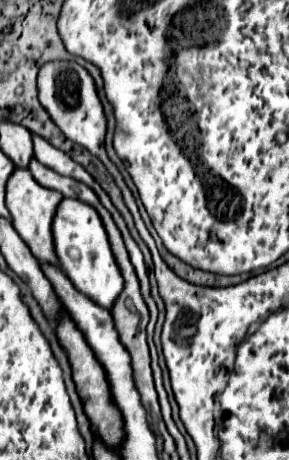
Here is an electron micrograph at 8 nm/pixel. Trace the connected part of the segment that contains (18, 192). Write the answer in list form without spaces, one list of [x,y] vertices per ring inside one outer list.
[[[14,168],[8,186],[8,210],[14,218],[14,228],[20,234],[20,238],[26,242],[26,246],[30,248],[30,252],[38,258],[38,262],[42,264],[52,264],[52,266],[60,266],[58,264],[58,256],[56,256],[56,248],[54,248],[54,234],[52,234],[52,216],[56,216],[56,208],[60,204],[60,200],[64,196],[60,196],[60,192],[44,188],[40,184],[36,184],[36,180],[32,180],[32,174],[28,170],[22,168]]]

